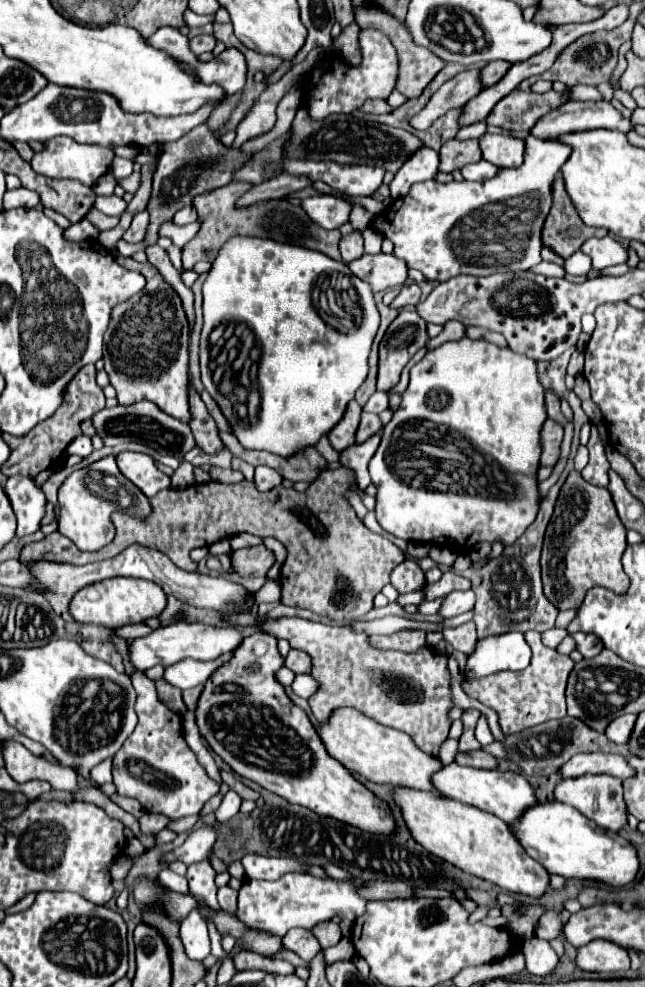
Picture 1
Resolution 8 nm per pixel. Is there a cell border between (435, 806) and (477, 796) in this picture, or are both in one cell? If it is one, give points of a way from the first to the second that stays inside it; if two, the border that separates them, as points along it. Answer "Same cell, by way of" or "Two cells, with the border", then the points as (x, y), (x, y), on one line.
Two cells, with the border (442, 796), (459, 801), (460, 804), (470, 805), (481, 811), (492, 813), (495, 817), (506, 821), (511, 826)

